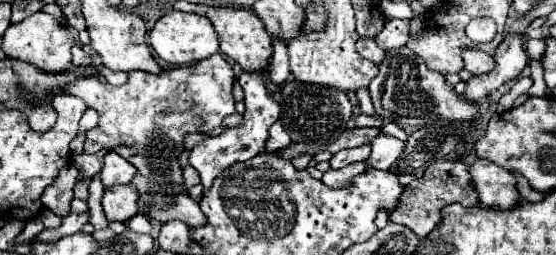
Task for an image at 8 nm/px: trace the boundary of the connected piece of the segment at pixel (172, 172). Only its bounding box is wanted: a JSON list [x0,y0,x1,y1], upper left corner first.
[66,53,234,227]

